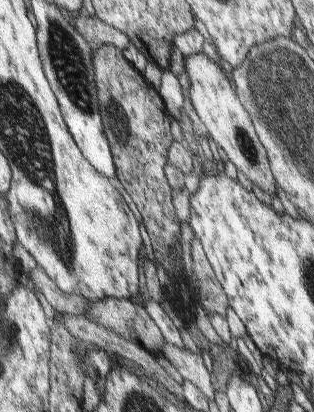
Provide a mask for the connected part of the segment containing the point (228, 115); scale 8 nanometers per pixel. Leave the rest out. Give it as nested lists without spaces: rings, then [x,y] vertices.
[[[202,52],[184,57],[184,69],[189,79],[188,92],[191,104],[199,120],[205,126],[208,136],[211,136],[216,146],[225,152],[228,160],[243,173],[247,180],[270,196],[275,195],[276,188],[273,186],[276,182],[267,166],[266,150],[263,150],[264,146],[259,144],[259,140],[253,132],[251,120],[249,120],[249,113],[243,109],[243,104],[238,99],[236,92],[233,92],[231,82],[223,74],[223,70]]]

